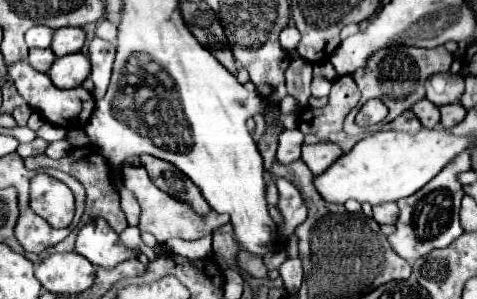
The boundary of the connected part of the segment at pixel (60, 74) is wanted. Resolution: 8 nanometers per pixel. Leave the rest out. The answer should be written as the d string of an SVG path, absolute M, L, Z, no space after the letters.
M72 53L54 61L48 71L52 83L58 89L74 89L90 75L90 59L84 53Z

